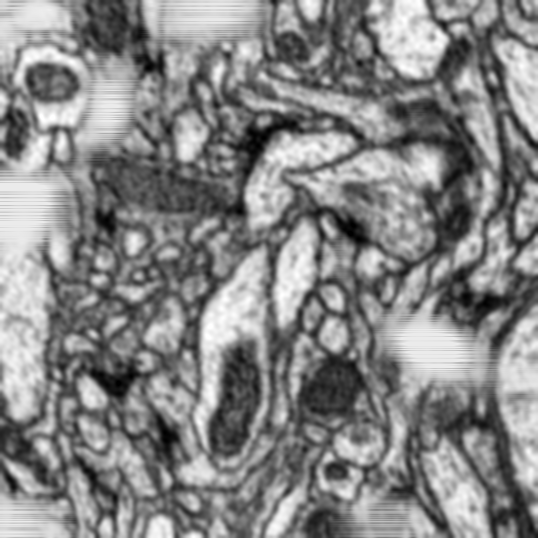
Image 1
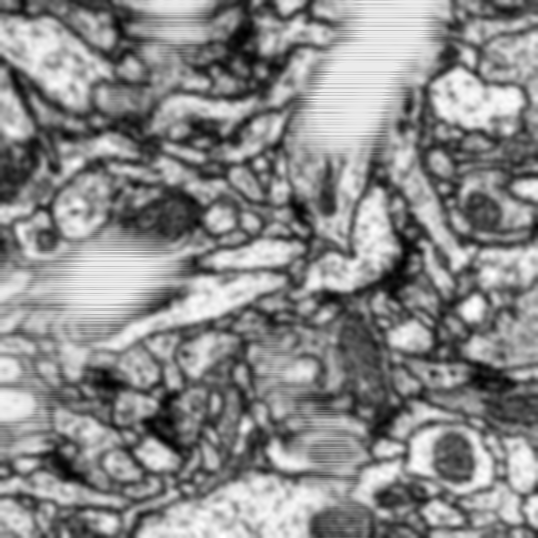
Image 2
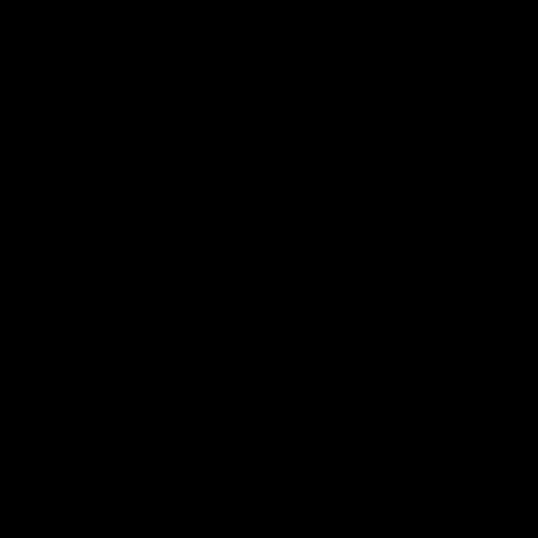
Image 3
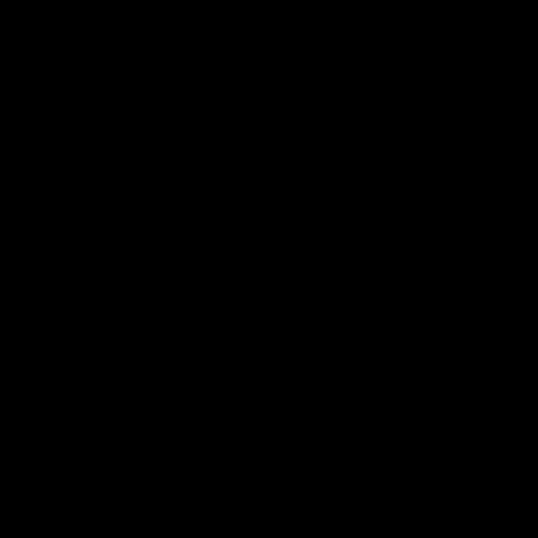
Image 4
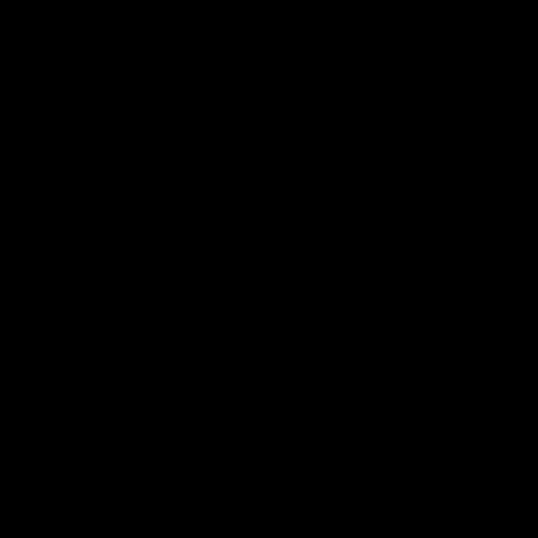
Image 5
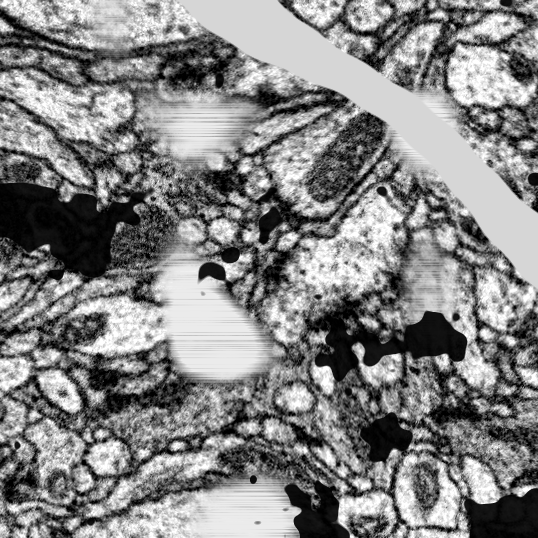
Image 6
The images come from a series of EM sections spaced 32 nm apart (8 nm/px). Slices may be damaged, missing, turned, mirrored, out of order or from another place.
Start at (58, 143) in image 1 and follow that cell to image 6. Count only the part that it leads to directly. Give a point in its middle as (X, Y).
(357, 483)

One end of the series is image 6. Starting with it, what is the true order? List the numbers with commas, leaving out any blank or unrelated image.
6, 2, 1

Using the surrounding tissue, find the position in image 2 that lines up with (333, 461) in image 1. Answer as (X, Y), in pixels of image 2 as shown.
(57, 242)

